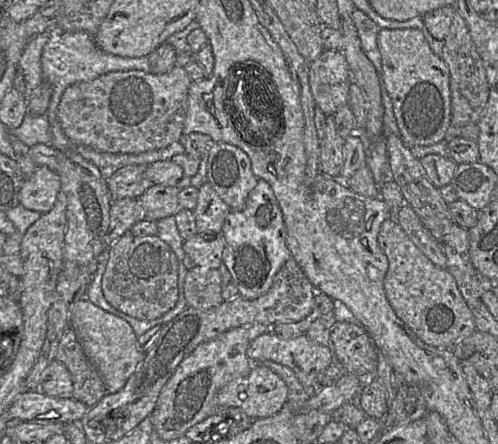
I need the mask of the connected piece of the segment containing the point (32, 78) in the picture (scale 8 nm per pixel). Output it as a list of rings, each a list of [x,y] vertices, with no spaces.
[[[46,30],[29,39],[18,62],[18,69],[23,73],[26,82],[26,98],[43,81],[41,54],[43,47],[49,39],[49,31]]]

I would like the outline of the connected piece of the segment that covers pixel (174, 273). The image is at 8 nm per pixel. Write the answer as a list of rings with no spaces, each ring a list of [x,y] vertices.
[[[126,233],[110,247],[101,281],[107,302],[138,320],[154,320],[170,311],[178,301],[178,261],[171,247],[158,235]]]

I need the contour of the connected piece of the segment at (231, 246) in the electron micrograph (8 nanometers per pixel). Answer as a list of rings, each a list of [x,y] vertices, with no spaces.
[[[259,179],[249,193],[242,211],[230,211],[225,218],[221,234],[224,238],[222,262],[231,274],[239,295],[254,300],[265,294],[273,284],[274,276],[291,257],[286,244],[283,215],[271,186]]]

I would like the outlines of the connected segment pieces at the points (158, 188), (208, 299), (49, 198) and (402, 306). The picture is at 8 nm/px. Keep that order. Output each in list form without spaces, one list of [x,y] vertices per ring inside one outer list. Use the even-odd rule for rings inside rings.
[[[152,185],[138,197],[145,211],[145,219],[159,221],[174,216],[181,208],[178,194],[181,189],[165,185]]]
[[[195,265],[187,271],[184,282],[184,296],[188,307],[199,310],[209,310],[218,307],[224,301],[221,292],[222,277],[219,269],[199,268],[199,265]]]
[[[38,166],[30,178],[23,182],[19,204],[41,214],[49,212],[61,191],[59,176],[46,166]]]
[[[395,215],[385,220],[378,233],[378,244],[388,260],[388,268],[384,277],[385,296],[402,320],[425,344],[440,349],[451,349],[460,339],[471,335],[475,329],[472,309],[467,305],[458,289],[455,278],[444,268],[433,264],[409,239]]]

